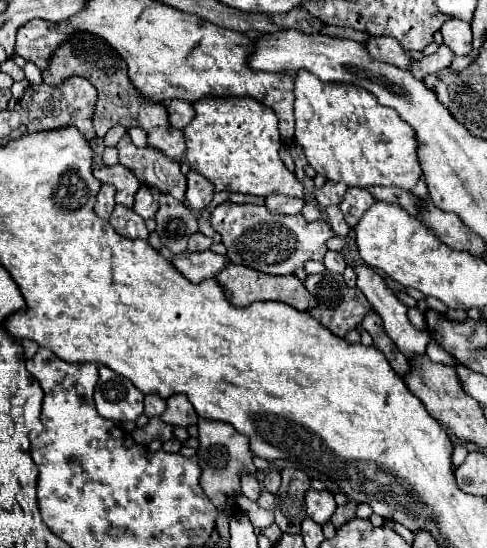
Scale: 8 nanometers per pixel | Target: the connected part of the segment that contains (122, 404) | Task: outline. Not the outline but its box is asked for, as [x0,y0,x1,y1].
[95,367,145,421]

